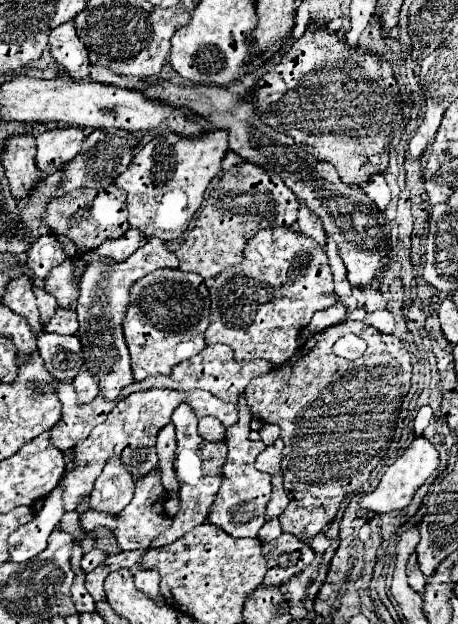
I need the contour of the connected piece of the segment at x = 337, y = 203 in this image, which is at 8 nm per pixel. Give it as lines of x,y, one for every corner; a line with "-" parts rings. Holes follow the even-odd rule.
92,66
92,80
102,84
118,84
124,88
140,90
148,98
164,100
172,106
188,108
206,118
213,126
226,130
230,140
230,150
240,154
244,160
258,164
260,168
276,172
284,180
284,184
302,200
302,204
308,206
314,214
318,214
326,234
338,244
338,252
342,262
348,268
348,280
352,286
368,286
374,280
378,268
384,266
382,258
386,256
390,234
386,230
386,218
376,214
376,208
374,208
376,204
360,188
342,184
342,180
338,180
336,168
328,162
318,160
310,148
298,146
286,134
280,134
274,128
266,126
260,120
260,116
254,114
254,106
250,104
250,101
242,98
241,102
238,95
236,101
235,94
220,86
198,84
192,88
184,88
184,86
174,86
168,82
148,84
138,78
116,76
114,72
106,68
98,68
98,66
-
264,132
270,132
270,134
264,136

